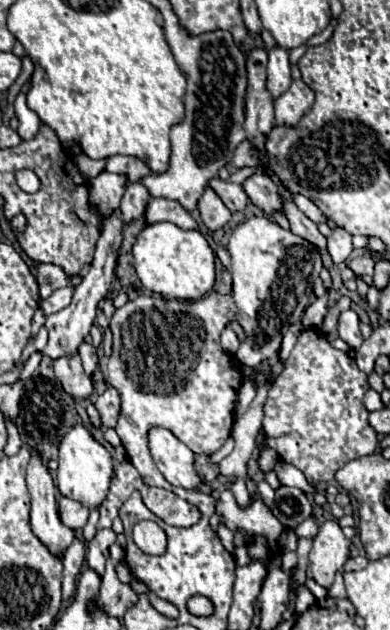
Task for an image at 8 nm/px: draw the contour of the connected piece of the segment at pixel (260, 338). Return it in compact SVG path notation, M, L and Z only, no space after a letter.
M253 216L239 224L227 244L227 250L231 254L231 266L233 266L233 298L237 304L237 322L243 326L247 338L241 342L241 348L237 350L235 358L251 368L261 366L265 360L271 360L277 356L281 348L281 338L289 330L291 322L299 320L305 312L305 308L315 300L313 296L313 280L319 276L323 264L319 250L307 242L305 238L295 236L293 232L281 228L277 222L273 222L267 216Z

